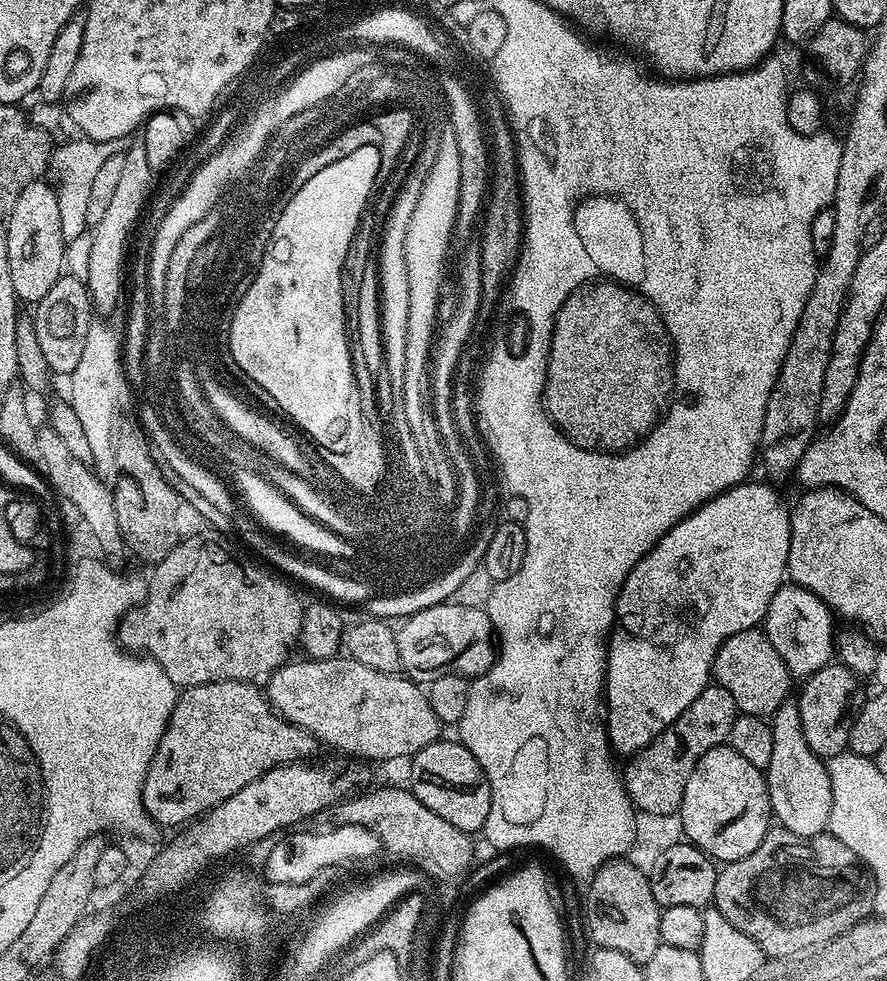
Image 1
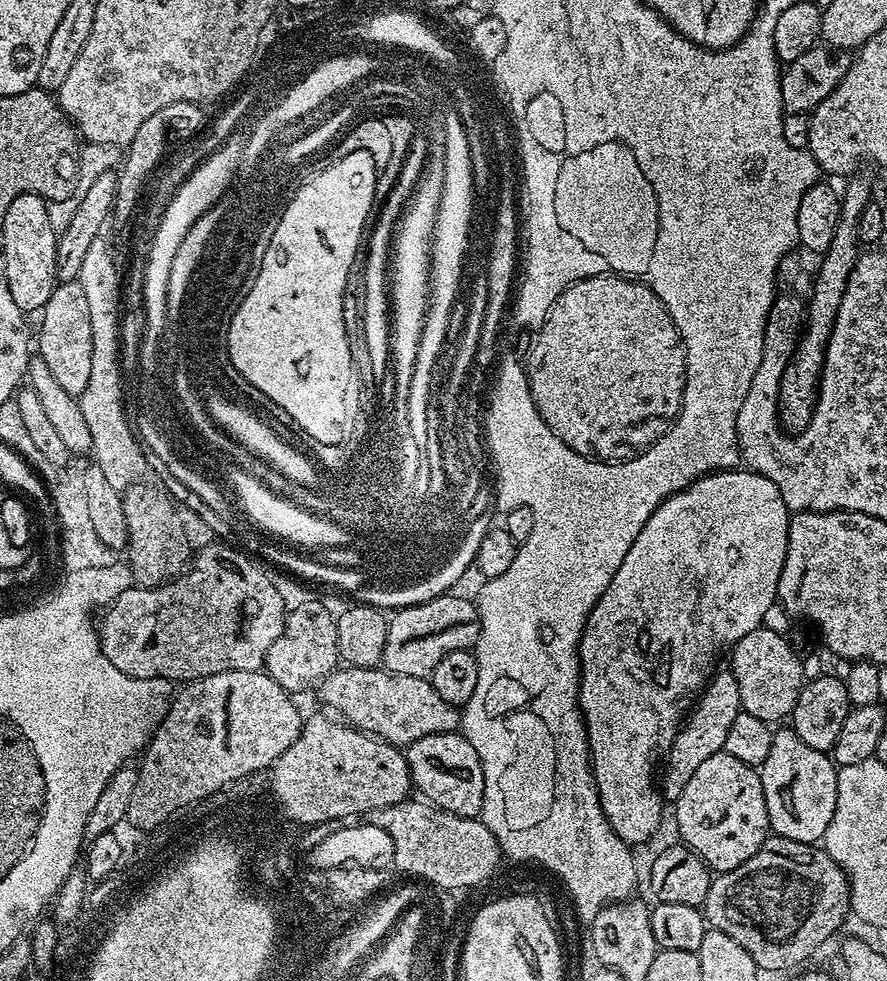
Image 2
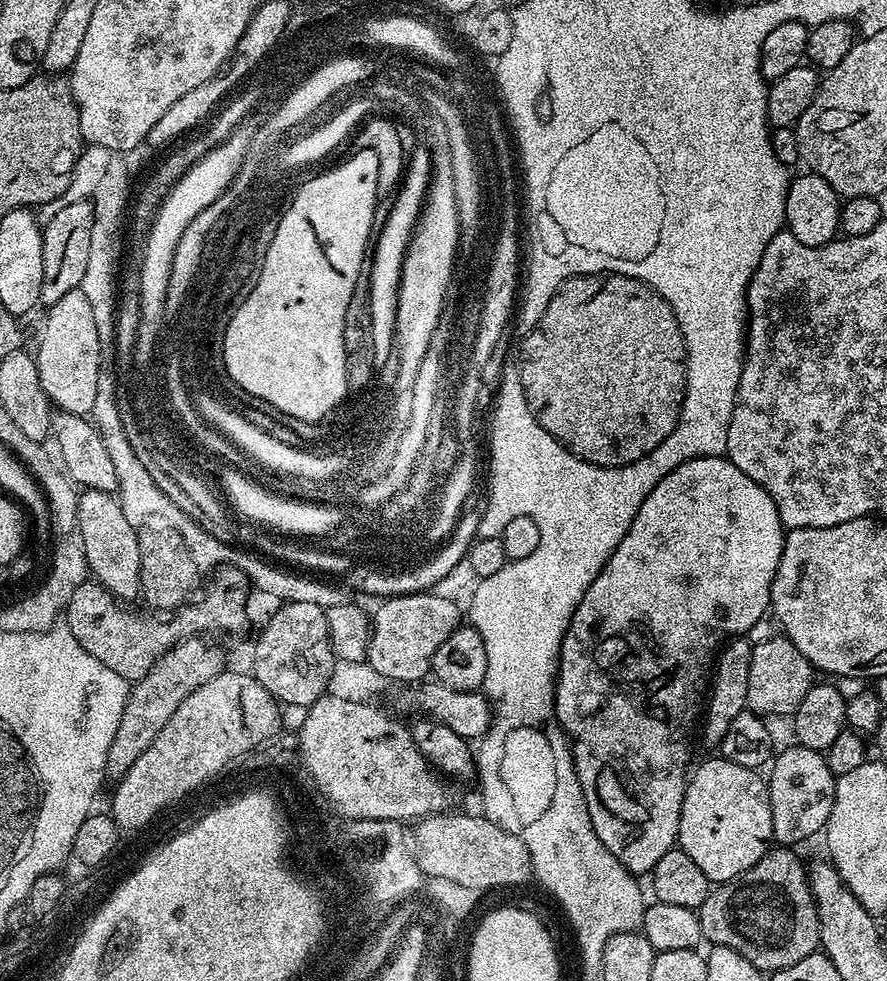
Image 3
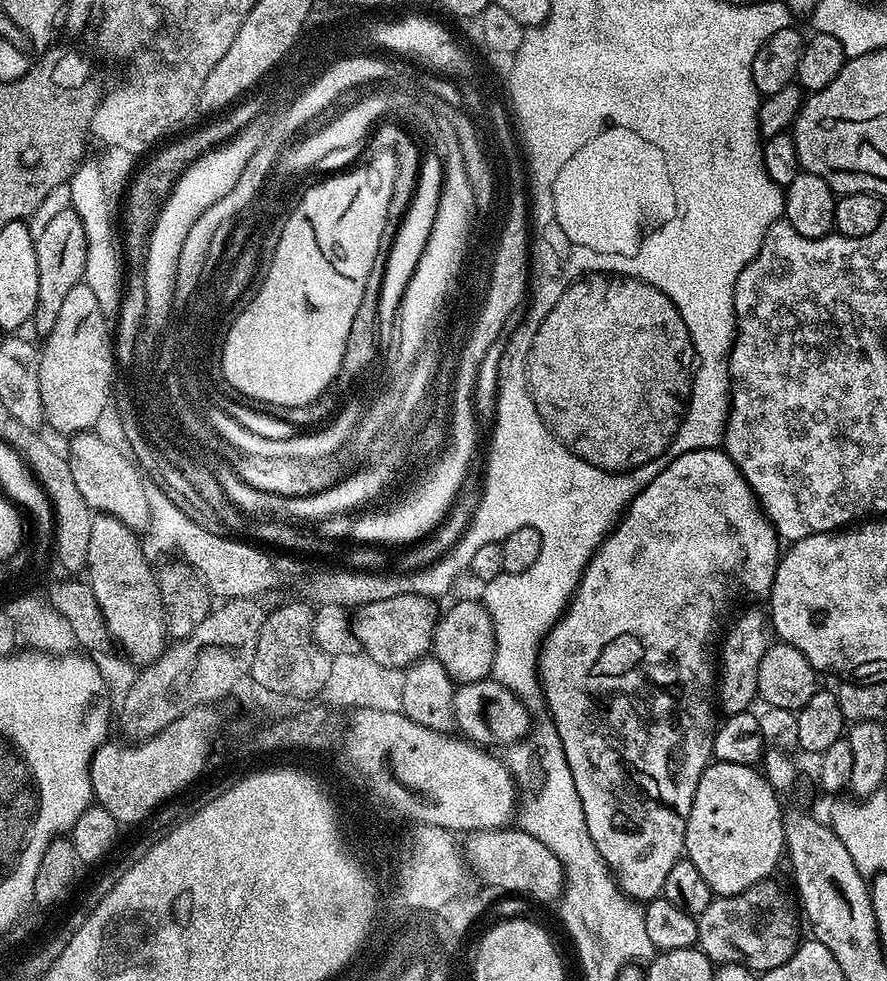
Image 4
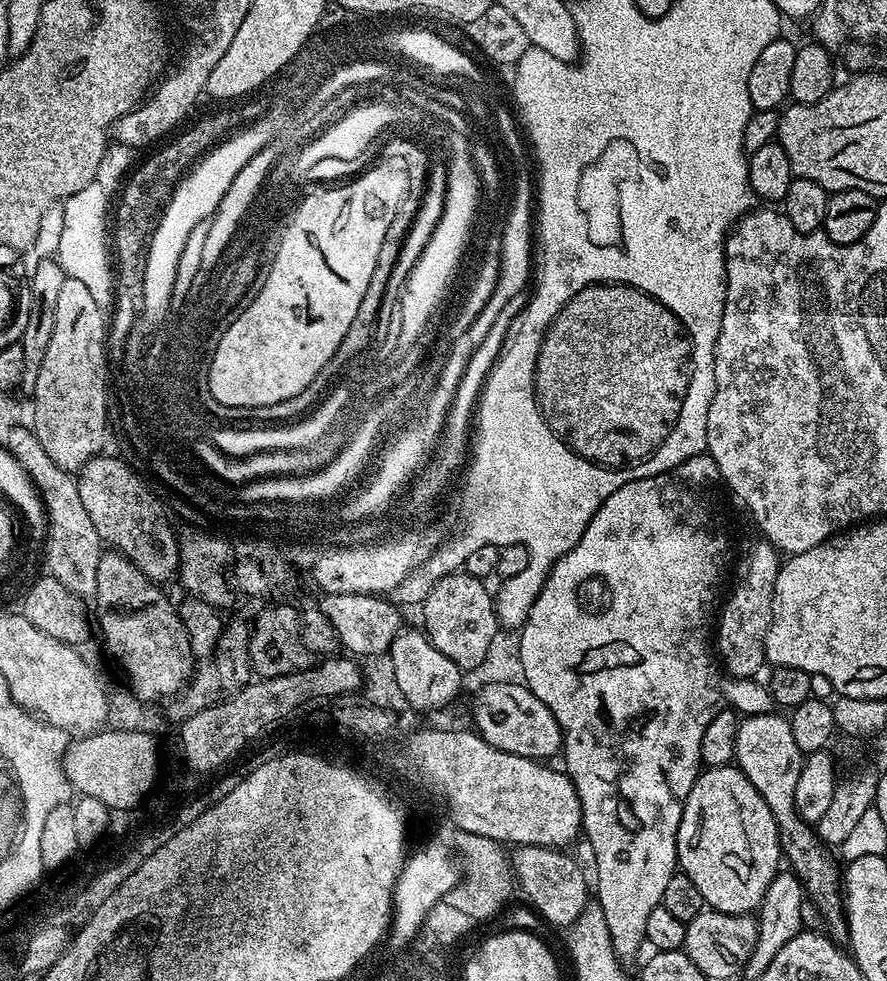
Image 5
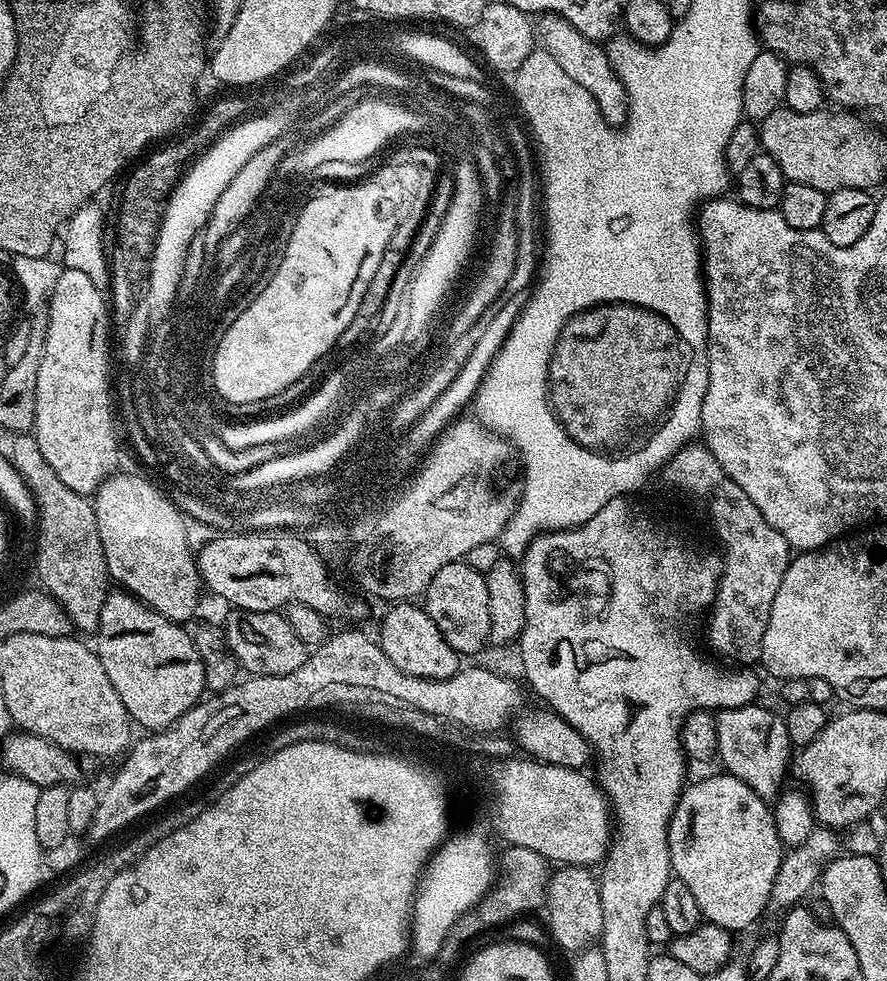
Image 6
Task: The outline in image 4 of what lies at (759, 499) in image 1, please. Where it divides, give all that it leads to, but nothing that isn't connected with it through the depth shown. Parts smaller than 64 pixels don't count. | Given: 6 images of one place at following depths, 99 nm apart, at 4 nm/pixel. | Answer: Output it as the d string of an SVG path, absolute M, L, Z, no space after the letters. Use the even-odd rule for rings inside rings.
M720 448L690 450L674 458L674 462L670 462L670 466L654 478L654 482L646 485L628 503L616 527L605 536L591 562L584 567L580 584L564 613L544 638L538 661L542 700L546 708L548 704L548 712L552 715L549 716L550 722L558 730L570 774L574 774L574 786L578 786L578 798L582 798L582 814L586 814L586 830L590 830L590 838L594 838L598 854L602 854L608 869L616 877L616 885L629 900L647 902L657 899L663 893L666 874L670 874L685 855L684 835L694 790L698 790L698 778L702 778L713 759L712 738L718 727L718 708L714 703L714 689L718 684L718 652L715 647L712 649L712 643L718 640L715 632L721 631L720 608L726 607L728 600L735 598L739 588L744 596L767 597L772 591L781 555L780 537L728 453Z

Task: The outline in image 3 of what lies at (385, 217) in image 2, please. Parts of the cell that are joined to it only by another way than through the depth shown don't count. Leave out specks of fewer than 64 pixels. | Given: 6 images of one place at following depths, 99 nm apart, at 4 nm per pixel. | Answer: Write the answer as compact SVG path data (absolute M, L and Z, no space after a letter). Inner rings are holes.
M423 146L414 147L406 160L404 178L391 197L392 209L388 217L378 228L374 247L370 252L372 273L370 274L370 318L374 322L374 354L377 361L394 352L396 338L396 311L398 310L398 294L400 293L400 275L404 269L404 257L412 243L412 237L422 220L425 203L430 195L432 182L432 159ZM381 227L381 228L380 228ZM380 236L380 237L379 237ZM376 248L376 249L375 249Z

